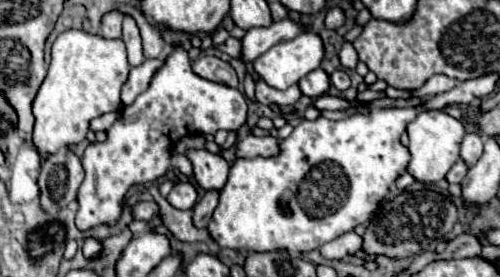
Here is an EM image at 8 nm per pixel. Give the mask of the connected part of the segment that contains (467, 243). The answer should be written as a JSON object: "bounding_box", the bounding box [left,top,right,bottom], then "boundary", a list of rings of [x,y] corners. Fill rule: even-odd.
{"bounding_box":[444,233,480,259],"boundary":[[[462,233],[448,241],[448,247],[444,251],[444,259],[464,259],[464,257],[478,257],[480,255],[480,239],[468,233]]]}

